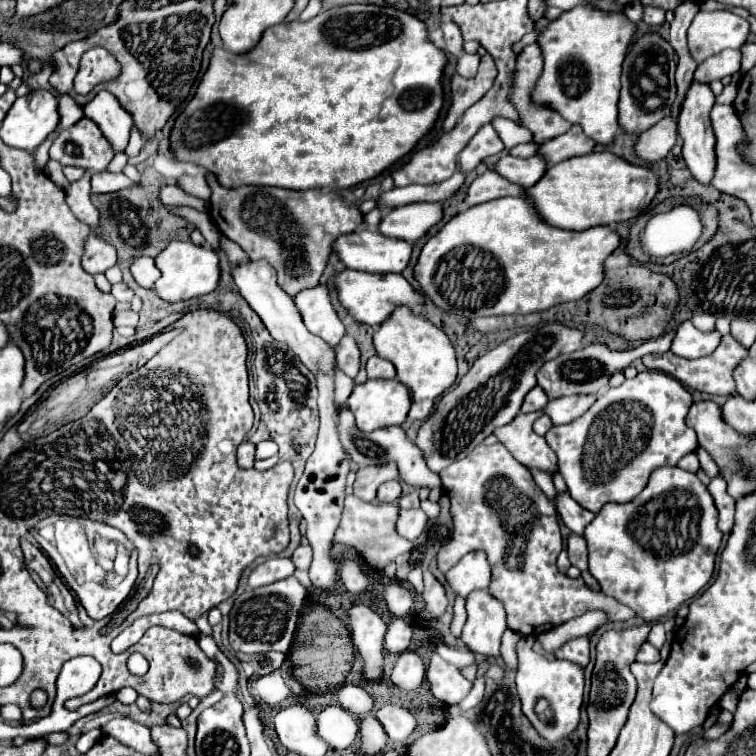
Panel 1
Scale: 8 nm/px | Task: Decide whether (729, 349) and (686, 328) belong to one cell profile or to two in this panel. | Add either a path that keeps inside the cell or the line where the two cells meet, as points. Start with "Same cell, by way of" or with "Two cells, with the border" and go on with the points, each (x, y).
Two cells, with the border (669, 352), (684, 359), (696, 360), (711, 355), (716, 350), (716, 347), (719, 347), (723, 336)

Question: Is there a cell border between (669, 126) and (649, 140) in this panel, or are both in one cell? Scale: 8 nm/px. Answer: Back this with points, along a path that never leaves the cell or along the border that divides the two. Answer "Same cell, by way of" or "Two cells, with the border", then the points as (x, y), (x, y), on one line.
Same cell, by way of (660, 138)

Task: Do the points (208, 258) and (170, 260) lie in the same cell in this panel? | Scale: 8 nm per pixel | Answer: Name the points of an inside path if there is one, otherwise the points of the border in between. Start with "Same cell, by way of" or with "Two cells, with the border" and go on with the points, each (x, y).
Same cell, by way of (188, 267)

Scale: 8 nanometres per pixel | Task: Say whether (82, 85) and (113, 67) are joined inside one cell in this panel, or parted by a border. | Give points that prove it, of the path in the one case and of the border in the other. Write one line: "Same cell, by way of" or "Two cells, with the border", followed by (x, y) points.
Same cell, by way of (90, 79)

